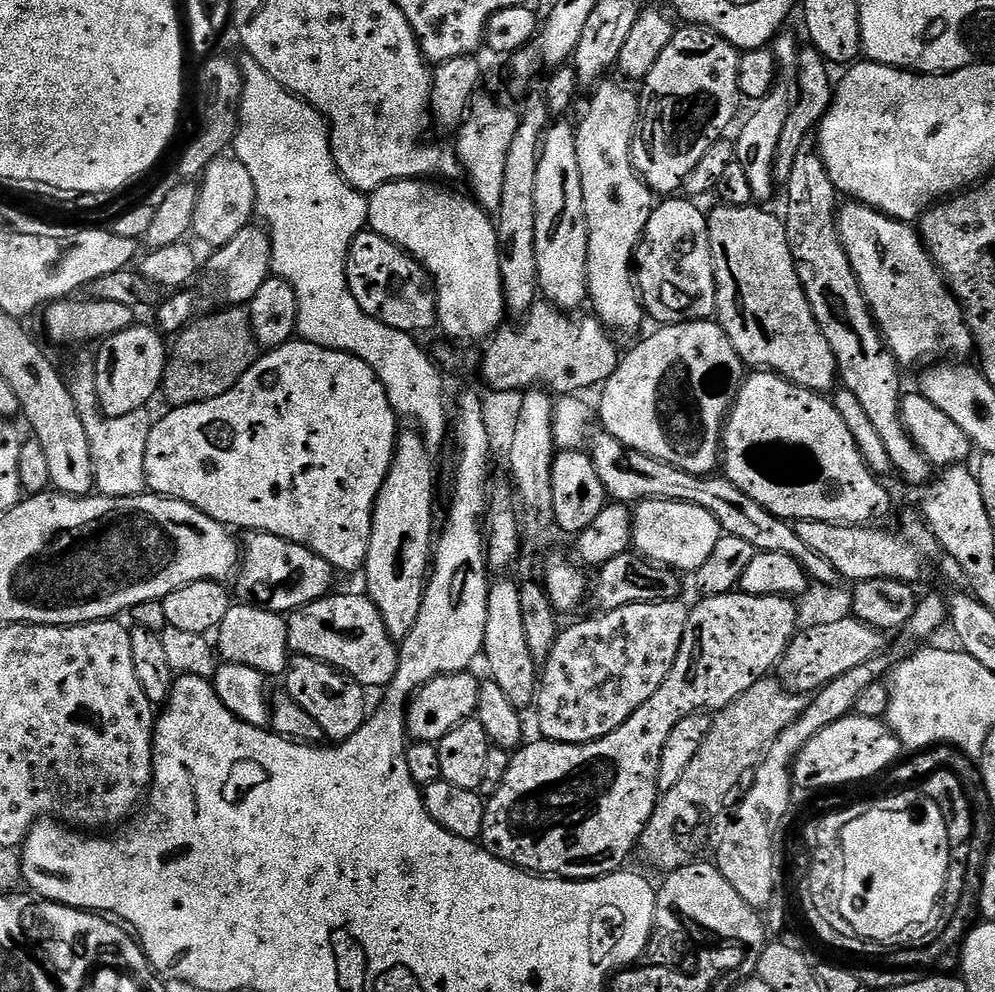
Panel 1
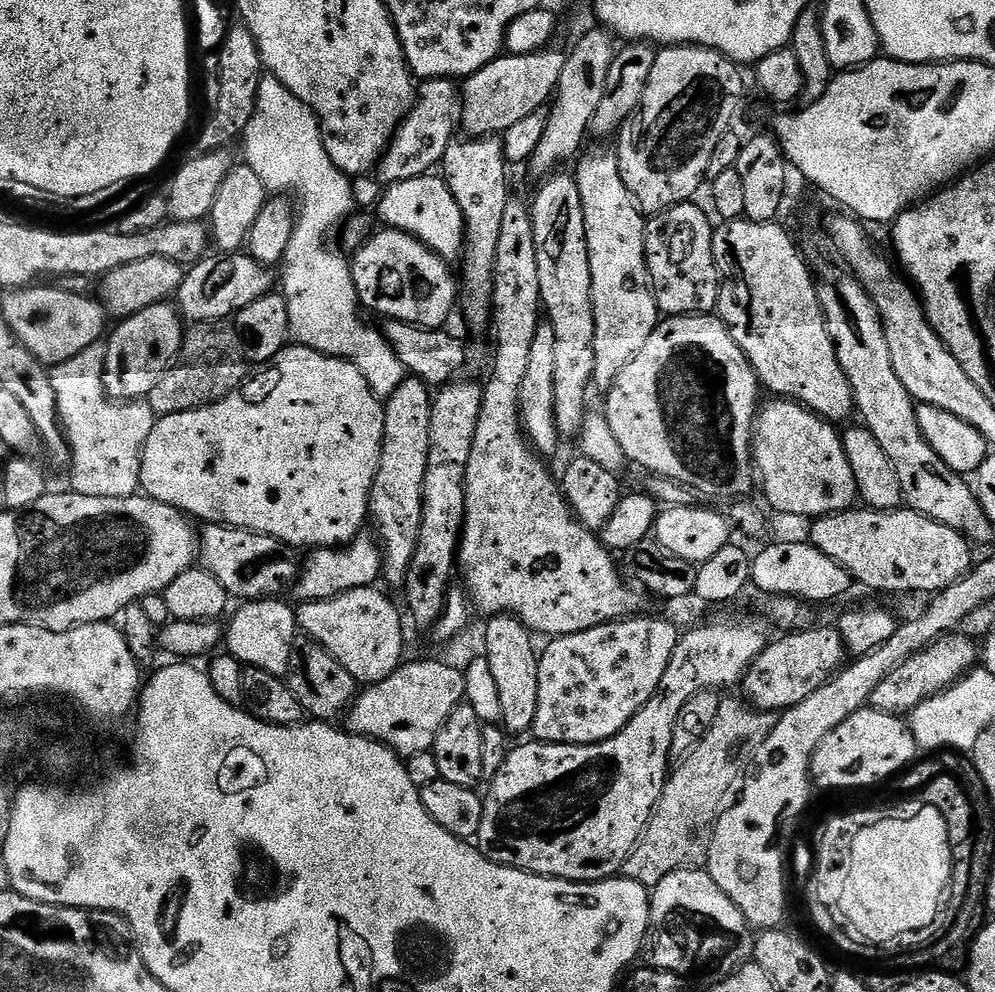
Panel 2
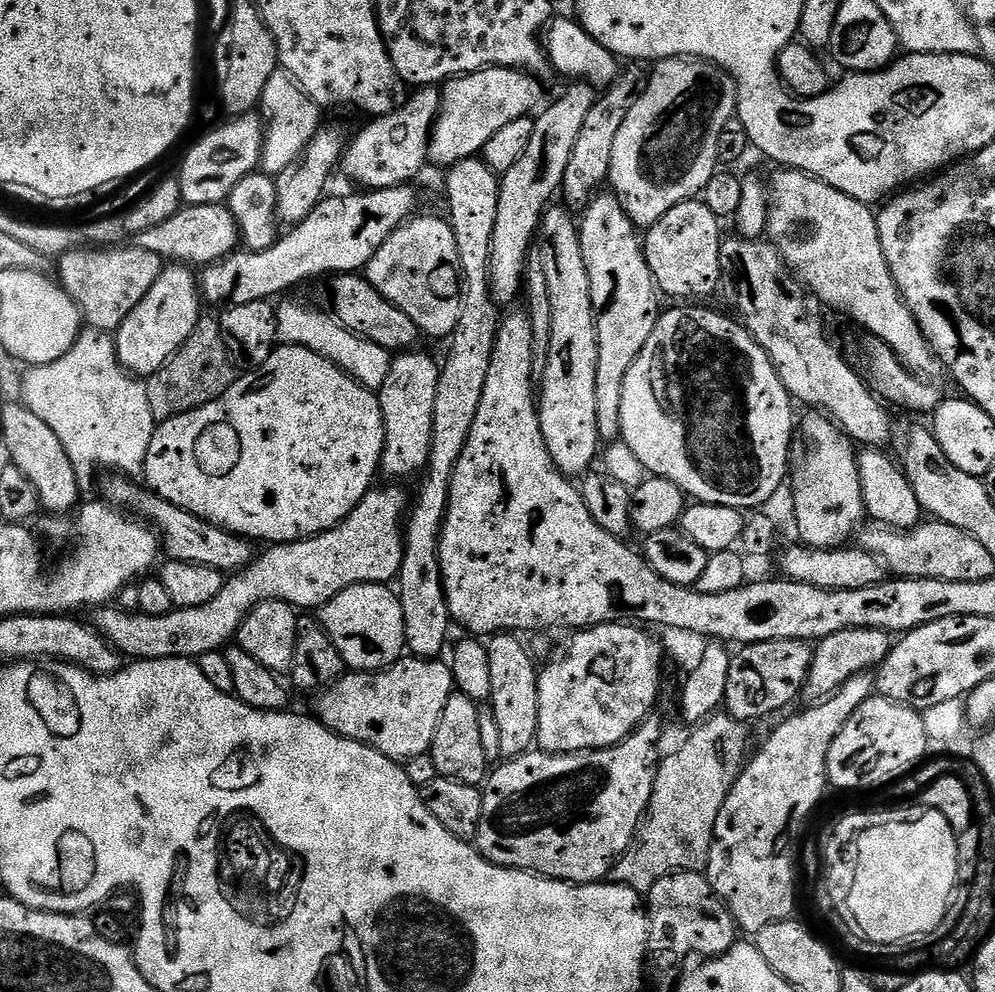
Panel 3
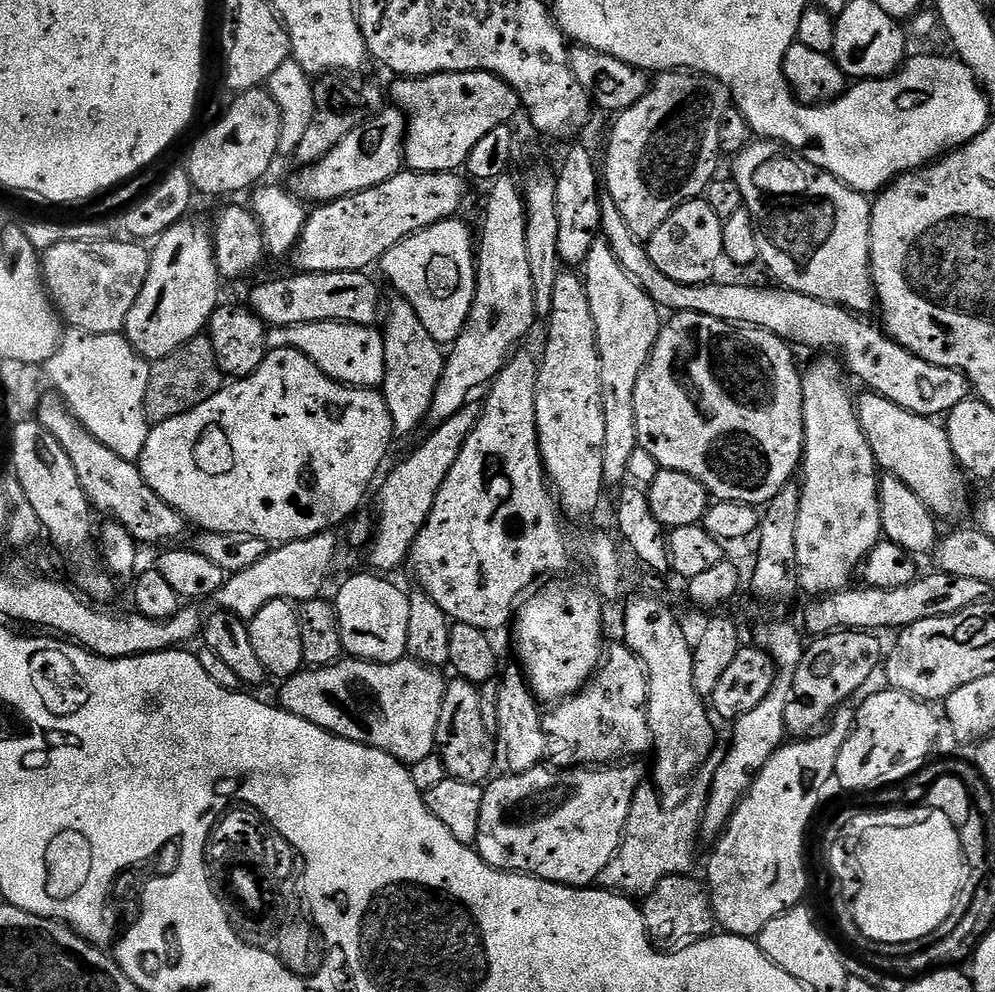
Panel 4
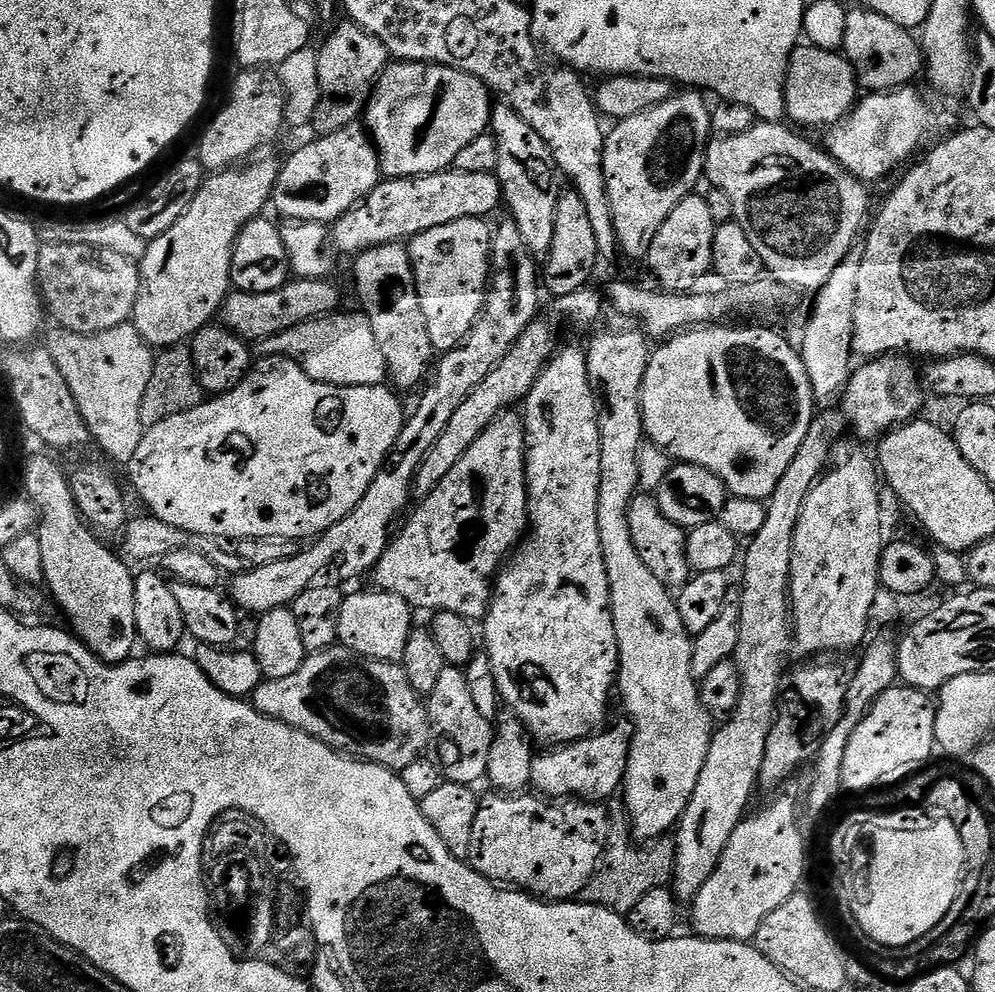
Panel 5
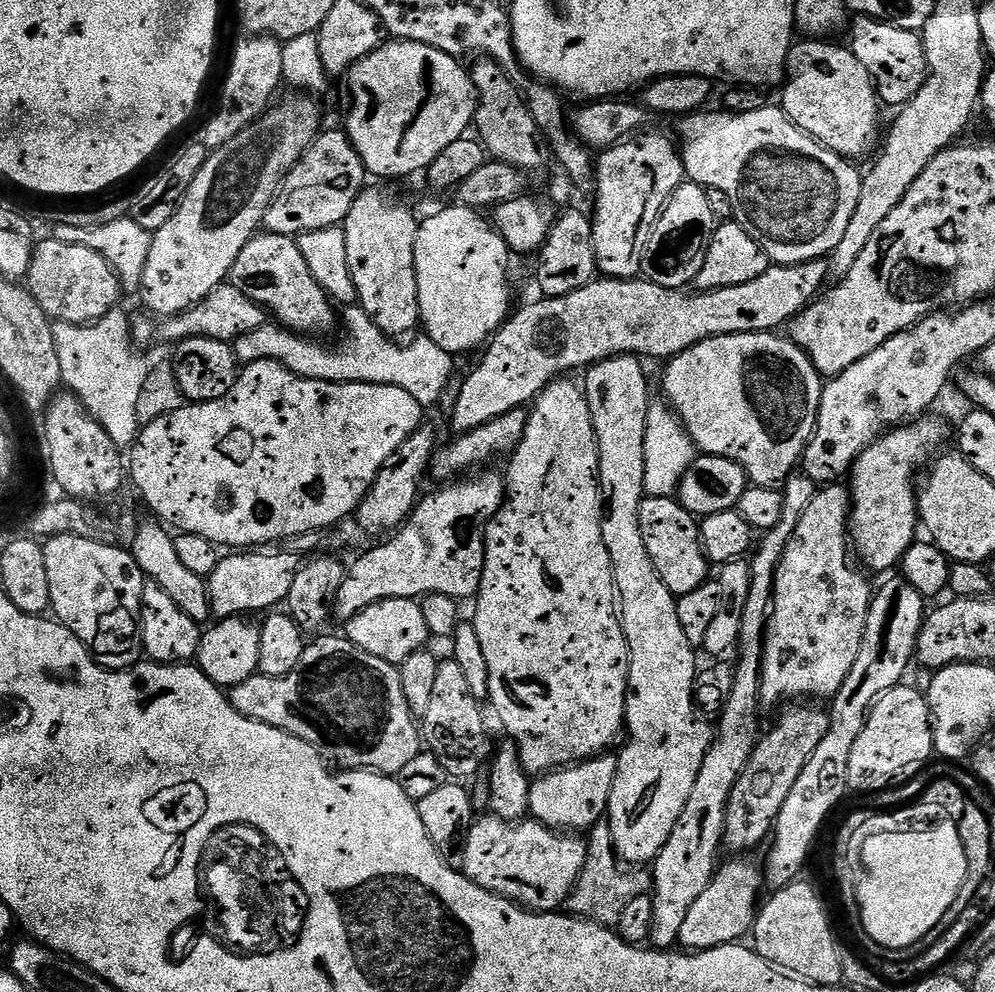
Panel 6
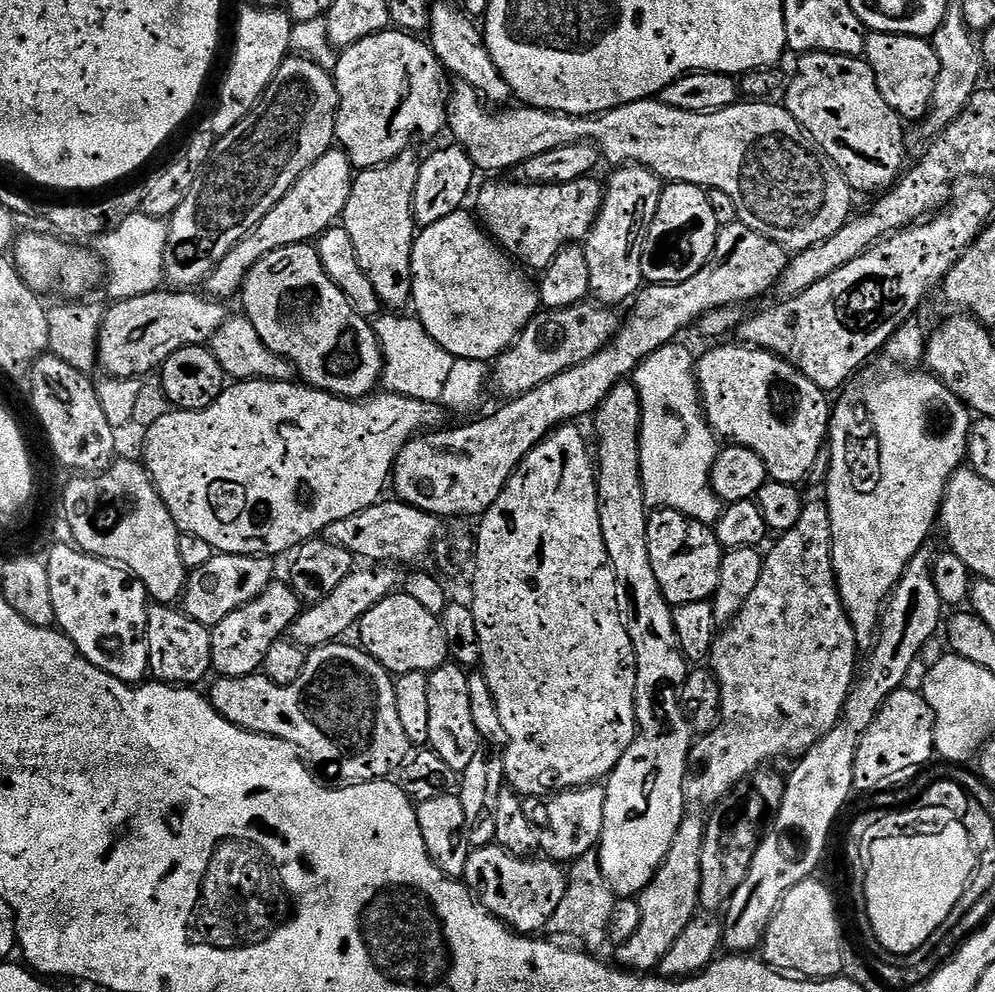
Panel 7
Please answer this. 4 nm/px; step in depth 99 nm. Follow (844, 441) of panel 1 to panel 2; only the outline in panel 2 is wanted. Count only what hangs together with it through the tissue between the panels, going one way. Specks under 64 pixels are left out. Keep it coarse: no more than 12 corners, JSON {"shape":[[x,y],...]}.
{"shape":[[797,401],[759,409],[765,498],[788,516],[849,511],[841,433]]}

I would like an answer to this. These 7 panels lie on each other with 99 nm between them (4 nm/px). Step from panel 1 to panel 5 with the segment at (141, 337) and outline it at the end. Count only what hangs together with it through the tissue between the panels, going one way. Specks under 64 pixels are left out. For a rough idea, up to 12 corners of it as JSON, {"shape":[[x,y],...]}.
{"shape":[[281,161],[205,179],[140,257],[131,324],[153,349],[213,323],[240,229]]}

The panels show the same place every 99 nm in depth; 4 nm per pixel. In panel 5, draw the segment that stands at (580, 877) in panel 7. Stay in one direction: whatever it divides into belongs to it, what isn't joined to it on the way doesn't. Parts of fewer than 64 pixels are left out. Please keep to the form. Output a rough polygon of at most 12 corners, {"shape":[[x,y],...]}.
{"shape":[[608,808],[608,847],[582,896],[630,914],[671,881],[676,841],[638,842]]}

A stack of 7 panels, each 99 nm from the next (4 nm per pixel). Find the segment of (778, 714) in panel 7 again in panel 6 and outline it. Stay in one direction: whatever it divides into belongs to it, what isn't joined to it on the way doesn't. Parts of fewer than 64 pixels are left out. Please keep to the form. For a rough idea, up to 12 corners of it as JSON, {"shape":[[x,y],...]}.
{"shape":[[840,482],[776,571],[761,705],[831,698],[874,588],[848,561]]}

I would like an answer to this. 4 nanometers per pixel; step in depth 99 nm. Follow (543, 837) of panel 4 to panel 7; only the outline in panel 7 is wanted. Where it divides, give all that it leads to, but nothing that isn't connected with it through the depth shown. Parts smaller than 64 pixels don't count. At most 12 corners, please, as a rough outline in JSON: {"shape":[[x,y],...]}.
{"shape":[[495,842],[469,851],[462,880],[512,931],[547,929],[568,885],[547,858]]}

